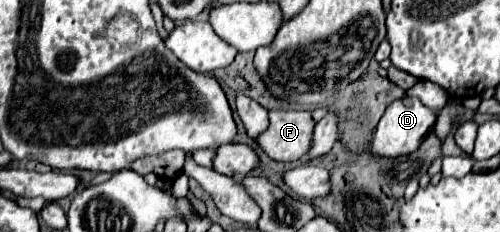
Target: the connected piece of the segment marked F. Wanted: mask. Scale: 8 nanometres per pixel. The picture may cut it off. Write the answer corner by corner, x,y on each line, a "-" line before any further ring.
269,110
269,126
265,132
261,132
255,142
259,148
275,162
295,162
303,160
305,152
309,150
311,136
313,136
315,122
311,120
311,112
303,110

